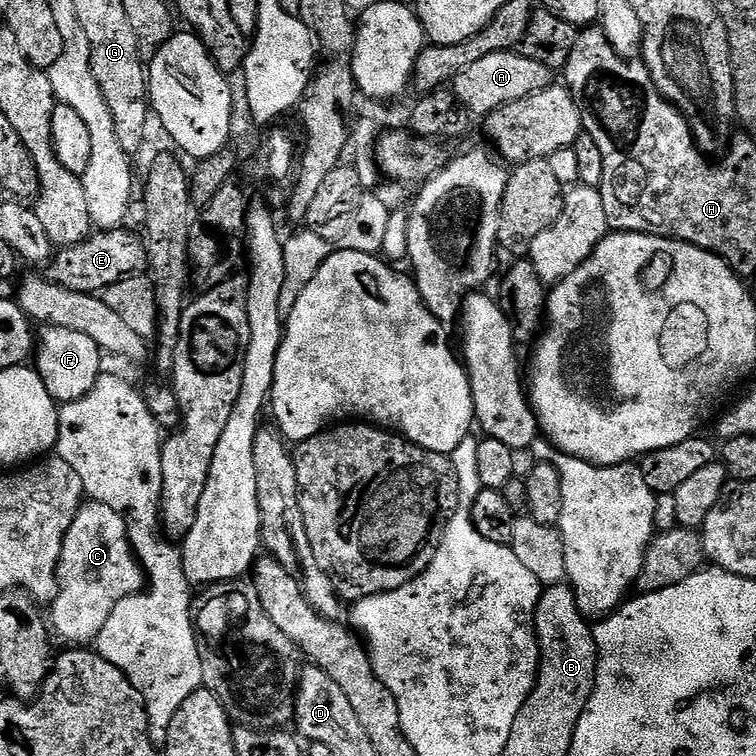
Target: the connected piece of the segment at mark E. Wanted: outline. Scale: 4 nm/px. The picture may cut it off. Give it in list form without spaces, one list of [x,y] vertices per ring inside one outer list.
[[[121,226],[96,230],[82,242],[69,248],[60,248],[46,265],[47,279],[66,290],[100,294],[105,288],[114,286],[114,282],[125,280],[133,274],[147,273],[149,265],[145,241],[140,236],[139,240],[126,229],[127,227]]]

